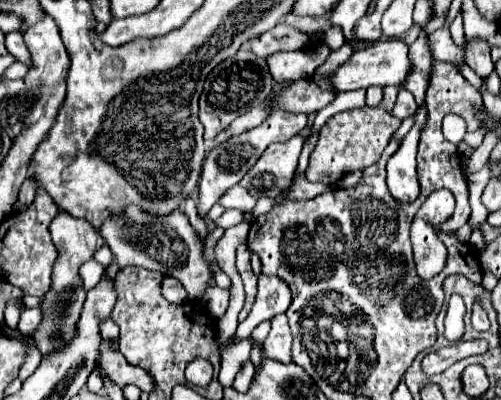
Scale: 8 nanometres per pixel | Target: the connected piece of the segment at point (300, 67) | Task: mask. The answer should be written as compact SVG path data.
M318 45L314 49L302 49L294 53L276 53L266 61L276 83L294 83L298 79L312 77L312 73L324 63L328 55L328 45Z

